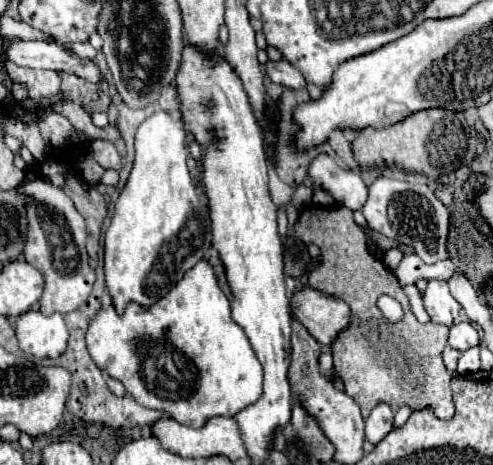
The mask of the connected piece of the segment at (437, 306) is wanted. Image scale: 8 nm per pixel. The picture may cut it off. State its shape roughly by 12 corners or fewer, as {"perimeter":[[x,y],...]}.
{"perimeter":[[429,280],[425,308],[433,324],[453,326],[461,304],[445,280]]}

